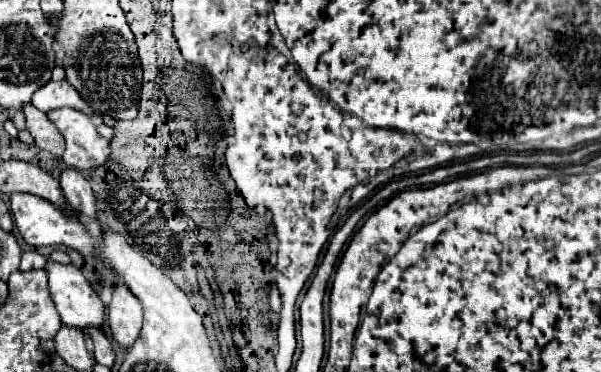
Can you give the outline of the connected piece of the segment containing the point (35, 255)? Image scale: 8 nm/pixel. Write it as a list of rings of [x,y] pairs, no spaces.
[[[26,250],[22,254],[22,264],[20,264],[20,270],[34,270],[34,268],[44,268],[46,264],[46,256],[38,250]]]

